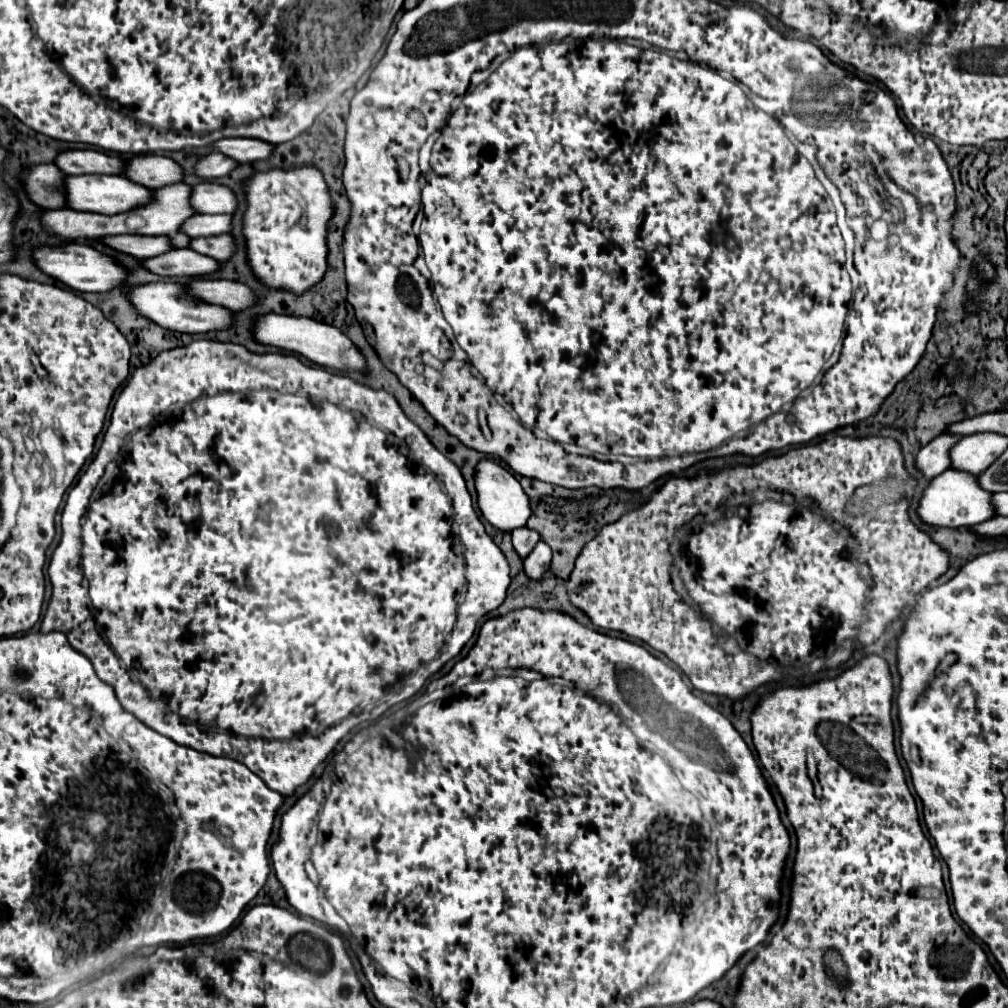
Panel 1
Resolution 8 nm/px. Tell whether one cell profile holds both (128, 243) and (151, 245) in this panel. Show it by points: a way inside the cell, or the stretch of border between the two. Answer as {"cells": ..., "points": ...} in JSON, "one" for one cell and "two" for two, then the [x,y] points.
{"cells":"one","points":[[140,245]]}

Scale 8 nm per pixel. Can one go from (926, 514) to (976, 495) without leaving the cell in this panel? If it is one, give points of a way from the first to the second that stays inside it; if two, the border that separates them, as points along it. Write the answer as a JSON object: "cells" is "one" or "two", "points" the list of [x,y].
{"cells":"one","points":[[929,511]]}

